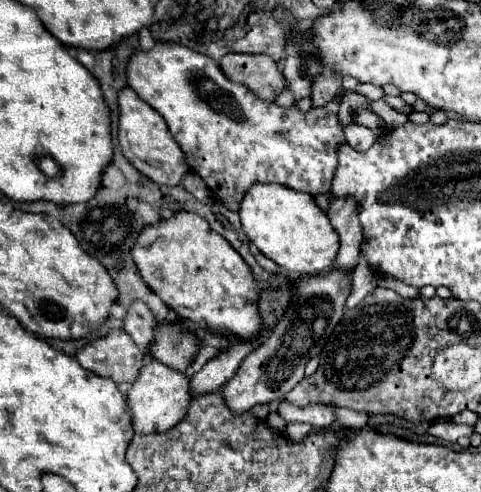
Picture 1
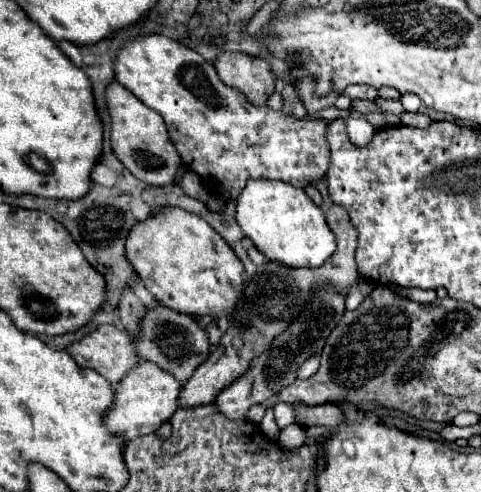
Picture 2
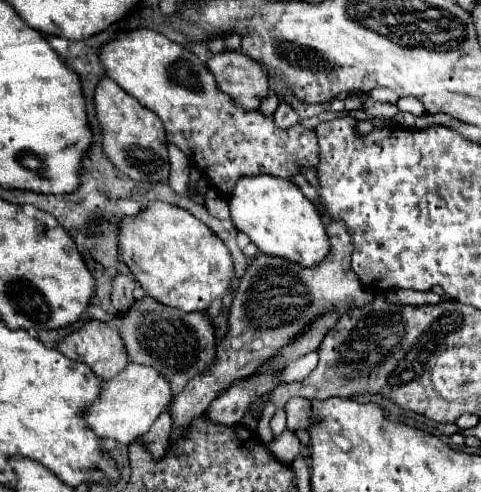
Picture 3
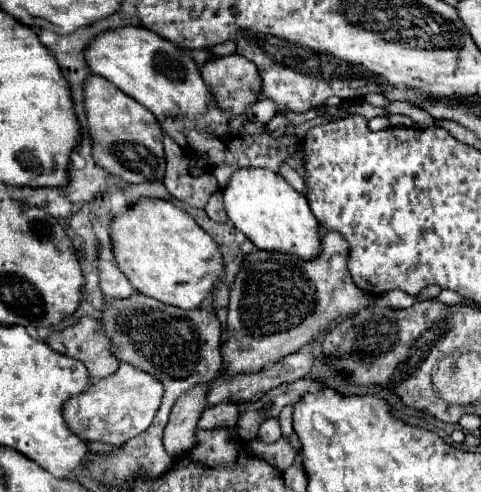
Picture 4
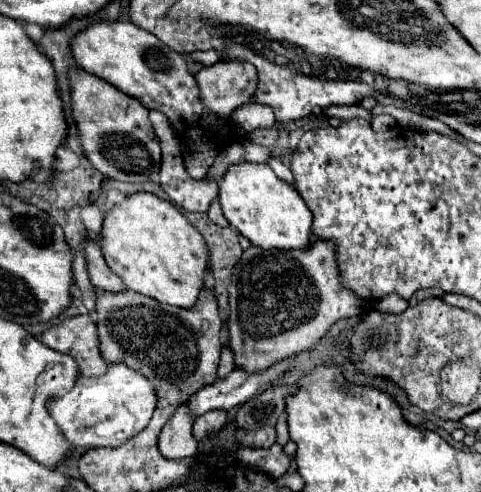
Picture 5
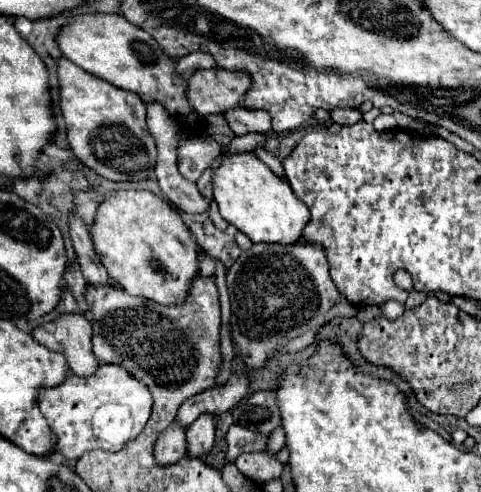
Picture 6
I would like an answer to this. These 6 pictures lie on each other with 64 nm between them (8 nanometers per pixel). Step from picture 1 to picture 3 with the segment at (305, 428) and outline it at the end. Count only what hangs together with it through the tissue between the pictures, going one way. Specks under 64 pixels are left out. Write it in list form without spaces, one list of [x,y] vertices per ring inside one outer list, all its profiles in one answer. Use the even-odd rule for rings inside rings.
[[[284,430],[276,440],[272,440],[270,444],[266,444],[266,448],[272,452],[272,456],[276,460],[280,460],[286,466],[292,464],[292,460],[300,454],[300,442],[298,442],[298,438],[292,432],[288,432],[288,430]]]

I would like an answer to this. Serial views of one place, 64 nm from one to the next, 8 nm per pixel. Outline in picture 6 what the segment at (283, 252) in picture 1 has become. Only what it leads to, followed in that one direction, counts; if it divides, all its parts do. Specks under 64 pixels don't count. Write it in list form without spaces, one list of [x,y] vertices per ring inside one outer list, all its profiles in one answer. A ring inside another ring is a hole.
[[[252,152],[228,154],[228,160],[220,162],[212,176],[212,194],[222,218],[244,232],[252,242],[294,244],[300,240],[304,224],[310,220],[306,204],[294,196],[288,182],[276,176]]]

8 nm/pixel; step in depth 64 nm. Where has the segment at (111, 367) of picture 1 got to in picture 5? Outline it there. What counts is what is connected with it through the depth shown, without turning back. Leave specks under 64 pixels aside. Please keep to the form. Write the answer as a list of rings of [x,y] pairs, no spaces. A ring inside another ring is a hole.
[[[90,316],[66,318],[60,324],[44,330],[38,338],[48,348],[70,354],[80,368],[80,376],[102,376],[108,368],[100,356],[98,332]]]

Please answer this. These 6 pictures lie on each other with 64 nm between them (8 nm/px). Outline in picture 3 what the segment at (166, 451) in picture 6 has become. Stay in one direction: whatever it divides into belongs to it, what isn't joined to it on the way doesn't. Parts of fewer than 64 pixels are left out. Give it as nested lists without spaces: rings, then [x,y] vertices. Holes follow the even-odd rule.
[[[330,222],[328,238],[328,256],[312,268],[266,254],[258,254],[250,260],[234,292],[228,316],[228,334],[224,340],[218,342],[216,364],[208,372],[192,378],[190,384],[172,400],[170,444],[184,436],[184,424],[188,424],[188,420],[194,420],[196,416],[202,416],[202,412],[210,406],[218,392],[224,392],[232,382],[256,374],[260,366],[264,366],[272,356],[276,356],[280,348],[286,348],[296,336],[300,336],[316,318],[320,318],[320,314],[326,314],[330,310],[346,312],[352,308],[362,308],[364,304],[374,300],[374,294],[360,284],[360,280],[350,268],[352,238],[346,226],[342,222]],[[236,338],[242,340],[240,348],[234,346]]]

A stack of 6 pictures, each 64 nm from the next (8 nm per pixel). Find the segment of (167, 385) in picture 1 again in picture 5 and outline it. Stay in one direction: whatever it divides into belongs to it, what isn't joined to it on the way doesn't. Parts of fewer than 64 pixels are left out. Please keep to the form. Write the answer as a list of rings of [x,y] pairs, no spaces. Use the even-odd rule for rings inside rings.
[[[110,364],[108,372],[98,378],[76,378],[76,384],[72,390],[68,390],[64,396],[48,400],[48,412],[56,420],[58,428],[62,430],[64,438],[68,440],[72,450],[84,452],[88,448],[118,448],[126,440],[134,438],[138,432],[142,432],[148,426],[148,420],[152,418],[152,412],[156,408],[156,390],[154,386],[138,372],[132,372],[124,364]]]

